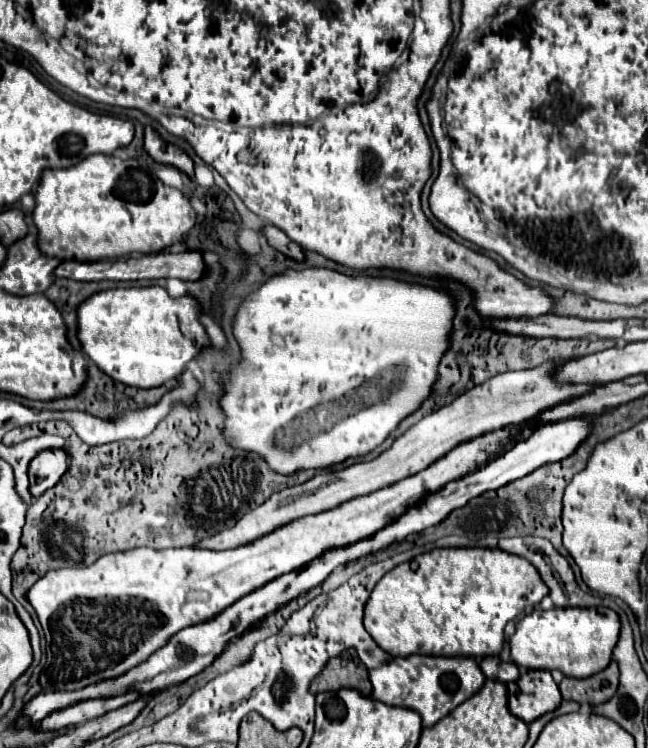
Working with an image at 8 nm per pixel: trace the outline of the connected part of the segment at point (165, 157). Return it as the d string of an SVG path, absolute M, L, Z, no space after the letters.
M146 127L144 131L144 149L146 153L156 161L156 163L166 163L166 165L174 165L176 169L180 169L182 173L186 173L188 177L194 175L194 163L192 159L180 151L174 145L166 145L158 133L152 127Z

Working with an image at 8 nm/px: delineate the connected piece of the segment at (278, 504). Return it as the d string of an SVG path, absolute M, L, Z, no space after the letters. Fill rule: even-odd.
M560 359L560 361L544 361L544 365L534 367L534 369L522 369L522 371L512 371L512 373L500 373L492 379L488 379L482 385L472 387L470 391L462 393L456 397L450 405L430 413L422 421L418 421L414 427L410 427L404 435L400 435L394 445L378 455L372 461L366 463L356 463L340 471L326 471L318 473L314 479L288 487L284 491L274 493L264 505L252 509L246 513L232 529L226 529L214 537L208 537L198 543L202 549L214 549L214 551L224 551L224 549L234 549L240 545L246 545L276 527L290 523L296 517L304 515L314 515L322 513L328 509L334 509L336 505L358 497L358 495L368 495L372 491L378 491L382 487L388 487L404 477L410 477L422 469L426 469L432 461L454 449L456 445L470 441L474 437L480 437L490 431L498 431L506 425L520 423L526 419L536 417L540 409L548 409L548 405L556 405L556 401L568 401L568 397L580 397L580 393L588 393L588 389L596 389L596 385L556 385L552 381L552 373L564 365L564 361L572 359Z

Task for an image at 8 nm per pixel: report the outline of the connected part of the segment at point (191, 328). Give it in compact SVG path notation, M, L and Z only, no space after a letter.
M130 287L130 289L108 289L96 293L96 297L88 297L84 305L78 309L78 341L82 345L82 353L98 365L100 371L108 373L108 377L140 387L140 389L150 389L150 387L160 387L168 379L176 379L186 363L196 357L200 347L208 345L210 339L204 331L204 327L198 321L198 303L182 295L178 299L172 299L166 289L162 287Z

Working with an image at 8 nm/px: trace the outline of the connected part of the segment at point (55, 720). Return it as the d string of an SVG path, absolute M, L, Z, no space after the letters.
M124 693L124 695L116 695L116 697L96 697L96 699L88 699L88 701L78 701L76 705L68 705L68 709L60 709L60 713L52 713L52 717L46 717L40 723L42 731L48 729L62 729L66 725L76 725L76 723L84 723L88 719L96 719L112 709L118 709L126 703L132 703L140 697L140 693Z

